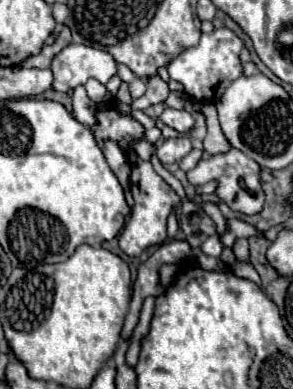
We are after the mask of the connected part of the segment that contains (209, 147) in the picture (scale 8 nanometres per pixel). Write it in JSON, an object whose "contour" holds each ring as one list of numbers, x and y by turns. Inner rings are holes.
{"contour":[[207,104,199,110,203,116,205,116,205,122,207,122,207,134,203,138,203,150,207,154,219,154,223,150,229,150,231,144,229,140,225,138,221,126,219,126,219,120,217,120,217,110,213,104]]}

